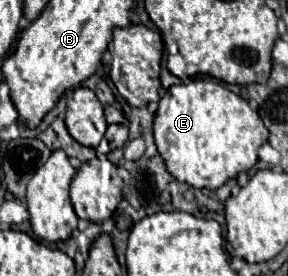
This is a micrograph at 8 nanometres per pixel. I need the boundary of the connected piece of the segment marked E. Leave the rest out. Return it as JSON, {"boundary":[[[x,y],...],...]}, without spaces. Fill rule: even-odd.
{"boundary":[[[195,79],[189,85],[181,83],[167,89],[155,113],[153,135],[155,135],[155,145],[159,149],[159,155],[167,165],[167,171],[177,181],[189,183],[191,187],[199,187],[199,189],[203,187],[217,189],[227,179],[235,177],[241,171],[249,171],[257,163],[257,149],[267,141],[269,131],[265,129],[257,111],[253,111],[245,99],[231,93],[215,79]]]}

